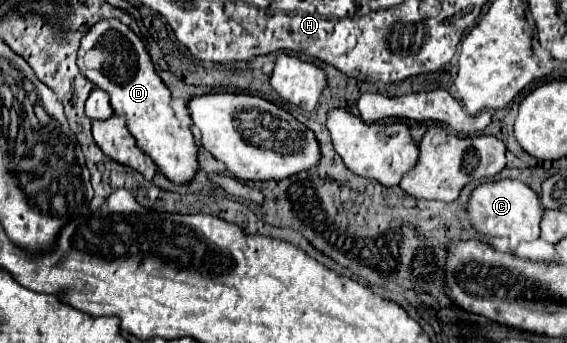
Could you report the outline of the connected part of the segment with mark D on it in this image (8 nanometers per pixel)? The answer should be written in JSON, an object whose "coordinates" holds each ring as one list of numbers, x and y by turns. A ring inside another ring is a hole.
{"coordinates":[[117,17,101,19,83,35,79,55,77,55,77,65,89,81,93,81,97,87,101,87,103,91,109,93,109,101,111,101,115,115,123,115,127,119,127,129,135,137,137,147,141,151,145,151,147,155,151,155,151,159,155,161,159,171,175,183,187,183,197,171,197,147,193,143,191,129,183,127,181,121,175,117,175,111,171,109,171,91,165,87,161,77,155,73,151,55,149,55,145,43,141,41,141,37,137,37,131,31,131,27,125,25]]}

